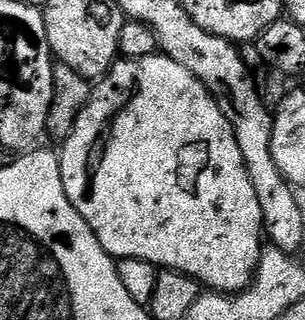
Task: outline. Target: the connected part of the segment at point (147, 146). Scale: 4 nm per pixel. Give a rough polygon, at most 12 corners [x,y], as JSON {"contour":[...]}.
{"contour":[[121,58],[59,148],[113,259],[245,291],[265,238],[232,127]]}

